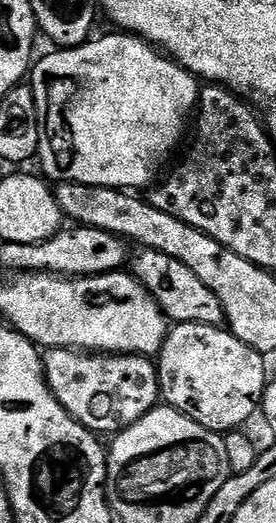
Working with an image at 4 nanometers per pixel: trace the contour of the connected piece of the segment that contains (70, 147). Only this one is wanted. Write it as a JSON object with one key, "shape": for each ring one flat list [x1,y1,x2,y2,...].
{"shape":[[111,31,108,37,96,36,87,40,83,45,75,49,62,49,52,51,48,57,43,57,34,62,29,73,29,84,33,91,33,99,37,103,37,119,39,120,39,152,37,162,44,178,55,183,72,181,82,185,100,185,106,189,117,189,120,191,143,191,160,176,159,168,167,161,167,156,179,145,179,140,183,137,183,132,188,132,189,122,196,112,199,103,200,82,188,69,183,69,179,64,166,53,155,48,149,41,144,41,142,37,136,37,130,33,122,31]]}

